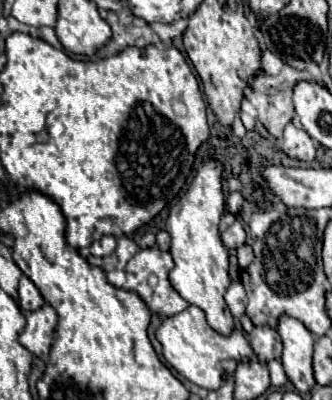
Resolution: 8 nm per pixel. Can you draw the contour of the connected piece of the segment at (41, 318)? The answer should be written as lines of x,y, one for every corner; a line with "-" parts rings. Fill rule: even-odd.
46,303
38,311
32,311
26,317
26,325
22,333
18,335
18,341
36,357
42,361
48,359
50,345
54,339
54,327
56,327
56,311

